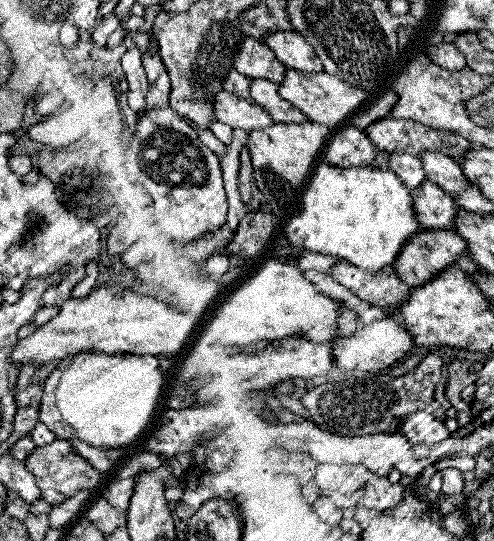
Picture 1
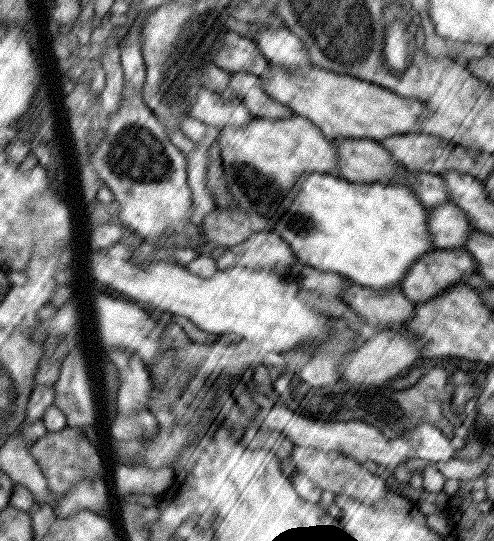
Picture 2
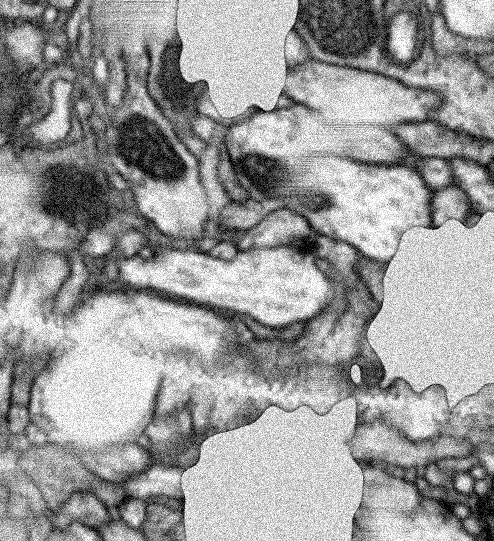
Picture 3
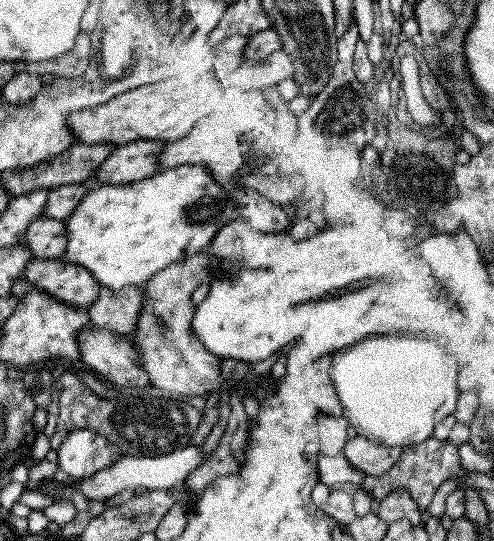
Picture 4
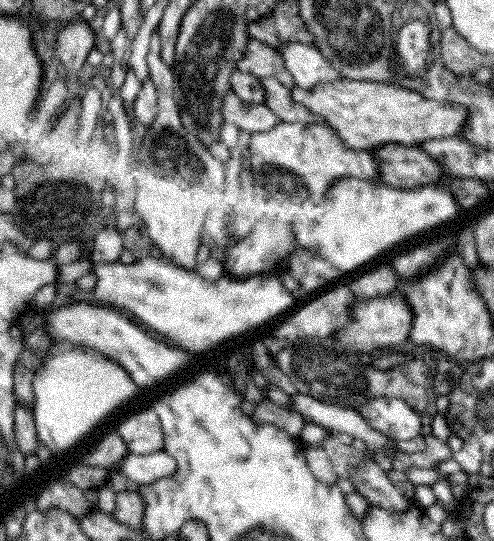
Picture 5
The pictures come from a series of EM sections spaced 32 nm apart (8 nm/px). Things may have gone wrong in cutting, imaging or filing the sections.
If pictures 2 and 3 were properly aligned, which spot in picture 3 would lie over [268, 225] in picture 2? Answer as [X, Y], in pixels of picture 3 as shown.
[279, 204]

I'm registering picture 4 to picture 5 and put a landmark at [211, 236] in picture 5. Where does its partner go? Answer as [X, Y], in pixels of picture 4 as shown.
[307, 200]

